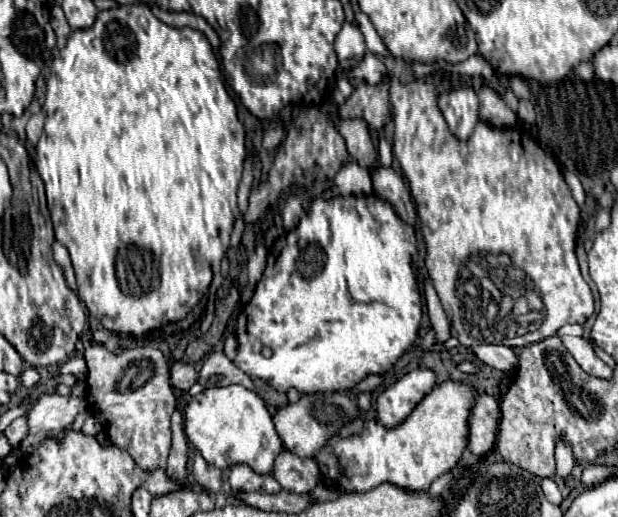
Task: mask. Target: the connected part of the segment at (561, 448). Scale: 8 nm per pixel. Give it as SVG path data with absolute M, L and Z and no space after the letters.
M560 439L555 447L555 462L557 477L567 479L572 472L574 459L569 443Z

